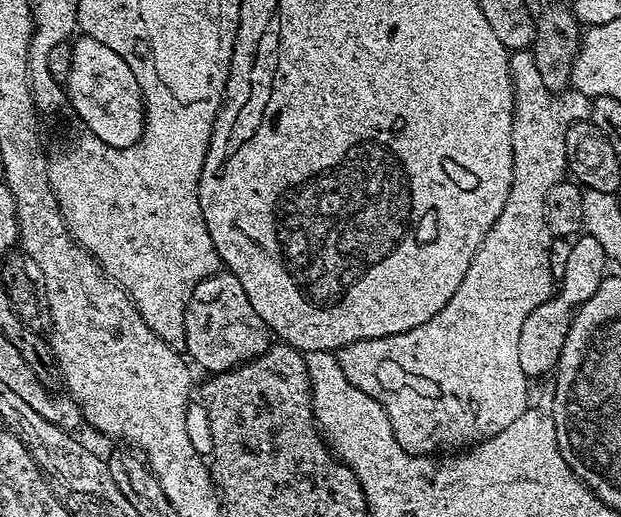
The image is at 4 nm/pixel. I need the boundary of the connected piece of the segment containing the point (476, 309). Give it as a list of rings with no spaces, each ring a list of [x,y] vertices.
[[[530,50],[515,52],[510,56],[510,79],[514,82],[514,119],[518,122],[518,140],[526,140],[526,144],[530,144],[530,140],[534,140],[534,144],[538,144],[538,140],[546,140],[546,156],[518,156],[518,164],[512,170],[512,186],[504,210],[500,214],[500,218],[496,218],[496,222],[488,230],[488,234],[482,239],[478,253],[474,255],[468,266],[468,274],[464,274],[464,282],[460,282],[456,294],[452,294],[452,298],[444,306],[444,310],[440,310],[440,314],[428,318],[428,322],[424,322],[407,332],[375,340],[358,340],[355,344],[346,344],[336,352],[340,370],[344,370],[344,378],[348,378],[348,382],[352,382],[355,389],[364,390],[364,394],[368,394],[368,398],[380,402],[384,414],[388,414],[388,422],[392,426],[392,434],[396,434],[396,442],[400,442],[400,446],[409,456],[430,456],[431,454],[442,454],[434,452],[442,452],[445,448],[458,447],[458,450],[462,450],[467,446],[481,444],[482,441],[500,434],[500,430],[512,426],[512,422],[516,422],[516,418],[520,418],[520,414],[524,414],[524,410],[528,406],[528,400],[526,400],[528,377],[524,374],[524,370],[520,370],[520,354],[518,353],[520,350],[520,330],[524,327],[524,318],[528,318],[528,314],[532,314],[532,310],[536,310],[536,306],[548,302],[556,292],[556,281],[549,272],[549,248],[552,237],[544,218],[544,198],[548,198],[548,190],[552,190],[552,186],[563,183],[564,177],[567,175],[566,147],[564,146],[566,130],[571,124],[585,120],[591,115],[592,100],[591,97],[577,90],[567,90],[561,94],[547,90],[540,78],[540,70],[536,70],[534,53]]]

